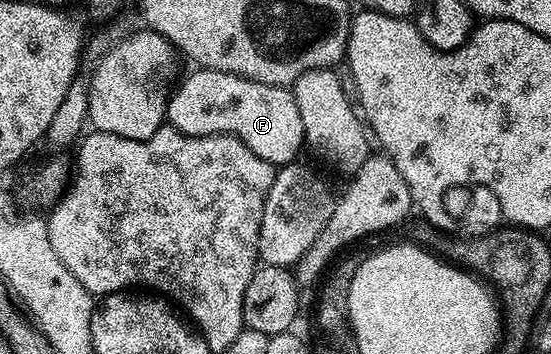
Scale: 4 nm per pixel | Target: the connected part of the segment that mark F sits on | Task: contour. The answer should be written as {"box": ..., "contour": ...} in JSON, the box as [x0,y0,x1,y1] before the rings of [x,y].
{"box":[168,68,305,168],"contour":[[[197,68],[194,71],[194,74],[187,75],[185,79],[182,77],[181,87],[179,87],[179,82],[176,89],[169,95],[168,125],[187,136],[211,136],[212,134],[235,136],[243,140],[243,144],[247,144],[247,148],[251,148],[255,156],[267,160],[274,168],[288,166],[289,163],[298,161],[297,153],[305,146],[305,133],[303,132],[303,119],[299,116],[299,104],[295,104],[292,89],[259,84],[255,80],[247,80],[243,76],[235,76],[218,70]]]}

